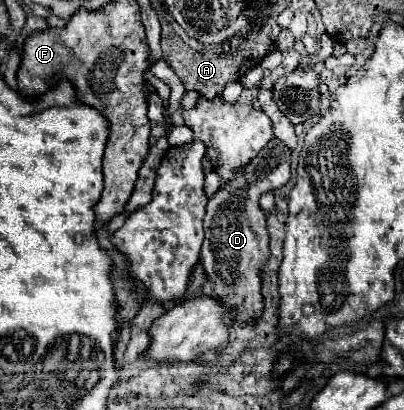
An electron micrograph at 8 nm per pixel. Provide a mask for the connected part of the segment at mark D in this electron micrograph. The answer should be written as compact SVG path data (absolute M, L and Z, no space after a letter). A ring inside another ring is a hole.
M272 138L258 156L254 156L248 166L244 166L242 170L238 170L234 174L232 180L228 180L226 184L222 184L216 194L210 198L208 206L206 206L206 216L204 216L204 244L202 244L202 252L200 252L200 260L202 266L214 286L214 296L218 296L226 306L236 308L238 316L236 316L236 324L240 320L252 320L258 318L262 314L262 294L260 294L260 286L262 286L262 268L264 264L268 264L270 258L270 234L268 234L268 226L266 226L266 216L262 214L262 208L258 204L260 196L264 192L274 192L276 188L284 186L290 180L290 148L284 146L278 138Z

